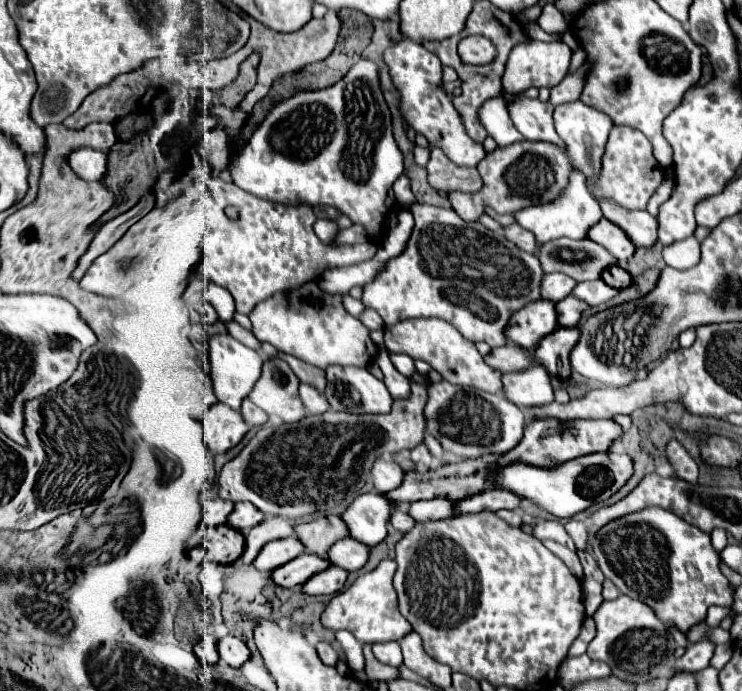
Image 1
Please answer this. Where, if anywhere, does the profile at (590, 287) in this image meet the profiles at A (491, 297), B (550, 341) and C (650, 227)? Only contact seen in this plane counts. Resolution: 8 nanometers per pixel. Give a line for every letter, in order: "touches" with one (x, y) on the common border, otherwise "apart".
A: apart
B: apart
C: apart

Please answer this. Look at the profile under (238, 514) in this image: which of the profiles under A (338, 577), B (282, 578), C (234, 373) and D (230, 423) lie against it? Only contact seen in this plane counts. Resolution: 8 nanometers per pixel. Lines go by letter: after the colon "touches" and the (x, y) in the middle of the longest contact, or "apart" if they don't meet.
A: apart
B: apart
C: apart
D: apart

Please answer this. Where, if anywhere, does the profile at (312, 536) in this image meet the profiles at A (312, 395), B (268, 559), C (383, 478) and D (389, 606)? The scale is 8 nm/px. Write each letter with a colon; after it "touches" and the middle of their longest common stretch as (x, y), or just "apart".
A: apart
B: touches (301, 541)
C: apart
D: apart

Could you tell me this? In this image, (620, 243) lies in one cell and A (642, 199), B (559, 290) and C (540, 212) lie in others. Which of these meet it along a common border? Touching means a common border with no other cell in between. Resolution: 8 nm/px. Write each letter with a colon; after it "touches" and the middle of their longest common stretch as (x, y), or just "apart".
A: apart
B: apart
C: touches (592, 226)

